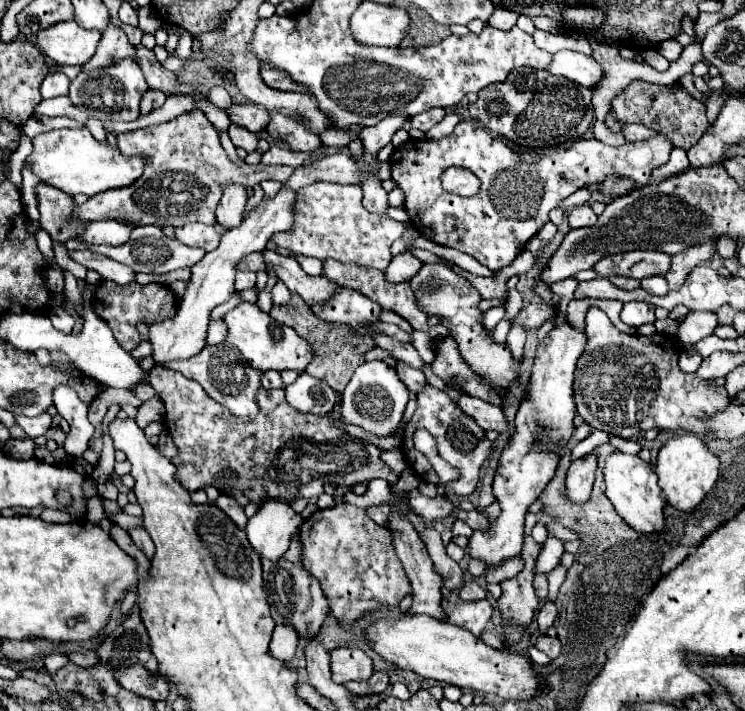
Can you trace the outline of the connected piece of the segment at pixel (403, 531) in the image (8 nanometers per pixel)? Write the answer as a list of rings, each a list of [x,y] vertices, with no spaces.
[[[395,510],[391,512],[389,516],[389,530],[393,532],[393,544],[395,544],[395,550],[397,550],[397,556],[399,560],[403,562],[403,568],[411,580],[411,588],[413,588],[413,604],[411,604],[411,612],[417,612],[417,614],[427,614],[427,616],[433,616],[437,620],[445,620],[445,612],[441,608],[441,588],[443,588],[443,580],[439,574],[435,574],[433,570],[433,562],[429,560],[429,554],[427,554],[427,548],[425,544],[421,542],[417,530],[413,528],[413,524],[399,516]]]

